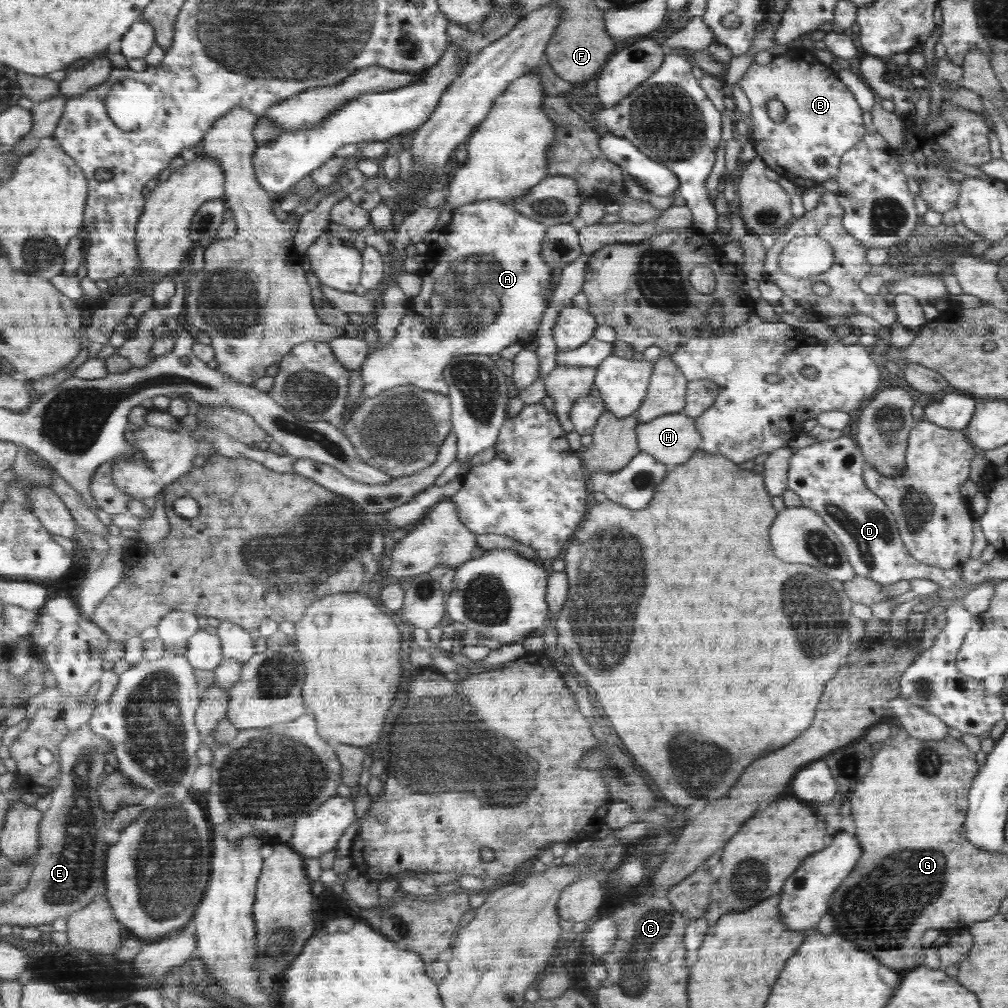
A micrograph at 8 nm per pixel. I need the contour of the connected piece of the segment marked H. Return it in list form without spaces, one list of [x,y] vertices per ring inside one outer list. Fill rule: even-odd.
[[[680,413],[665,415],[653,421],[637,424],[638,446],[640,452],[653,455],[658,462],[665,463],[668,468],[684,464],[700,448],[703,440],[696,427],[695,418]]]

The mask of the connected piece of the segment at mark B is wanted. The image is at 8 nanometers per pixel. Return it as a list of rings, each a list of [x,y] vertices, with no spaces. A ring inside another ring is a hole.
[[[804,46],[791,47],[776,57],[767,65],[752,63],[737,83],[743,89],[746,98],[750,100],[750,120],[753,125],[751,141],[760,157],[774,172],[791,180],[796,187],[808,189],[816,187],[826,180],[835,178],[840,172],[844,154],[853,148],[864,137],[864,122],[862,110],[850,89],[836,76],[836,71],[826,68],[824,64],[812,60]],[[780,100],[786,108],[786,117],[782,122],[774,122],[768,115],[768,102]],[[818,158],[824,158],[822,166],[814,164]]]

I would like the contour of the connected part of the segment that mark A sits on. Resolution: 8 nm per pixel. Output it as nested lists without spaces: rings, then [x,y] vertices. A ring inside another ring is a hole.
[[[490,199],[482,202],[474,202],[468,205],[462,205],[460,208],[453,210],[452,222],[445,230],[441,231],[438,240],[434,240],[427,251],[425,252],[425,263],[420,272],[417,274],[421,278],[421,291],[413,298],[414,305],[408,307],[408,312],[404,315],[401,323],[396,330],[396,336],[390,344],[384,344],[384,346],[377,344],[373,346],[373,349],[366,357],[366,360],[360,367],[360,378],[362,378],[362,396],[364,398],[374,398],[386,389],[393,389],[397,386],[404,386],[406,384],[421,387],[424,390],[432,390],[434,392],[440,392],[444,395],[448,395],[448,385],[444,380],[444,373],[446,365],[458,355],[469,354],[483,354],[492,355],[493,353],[499,353],[502,349],[513,345],[515,343],[522,344],[522,340],[528,340],[540,326],[540,320],[542,320],[542,312],[548,309],[548,294],[550,294],[550,286],[552,286],[552,267],[546,264],[542,260],[540,254],[540,246],[542,246],[542,240],[544,240],[544,234],[546,234],[547,227],[544,223],[537,222],[536,219],[528,218],[528,216],[519,214],[514,207],[506,205],[505,203],[498,202],[498,199]]]

